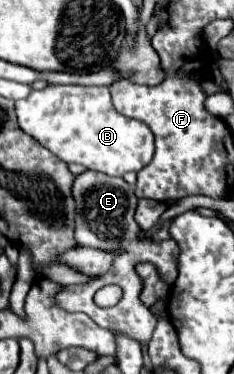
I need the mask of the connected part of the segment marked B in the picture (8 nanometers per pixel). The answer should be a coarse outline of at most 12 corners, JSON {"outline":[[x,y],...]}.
{"outline":[[48,85],[18,125],[66,163],[106,175],[154,155],[108,87]]}

